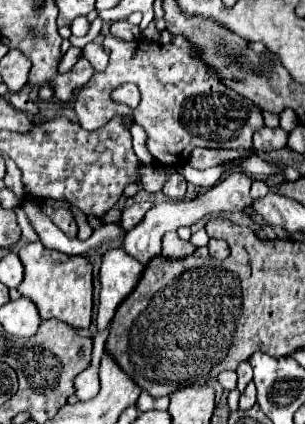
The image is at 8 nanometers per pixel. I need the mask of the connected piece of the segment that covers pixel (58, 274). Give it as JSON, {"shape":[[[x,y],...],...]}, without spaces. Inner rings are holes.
{"shape":[[[40,241],[26,243],[18,251],[24,265],[24,281],[18,293],[36,303],[42,319],[56,317],[72,327],[88,327],[92,319],[92,265],[84,255],[66,255],[44,247]]]}

